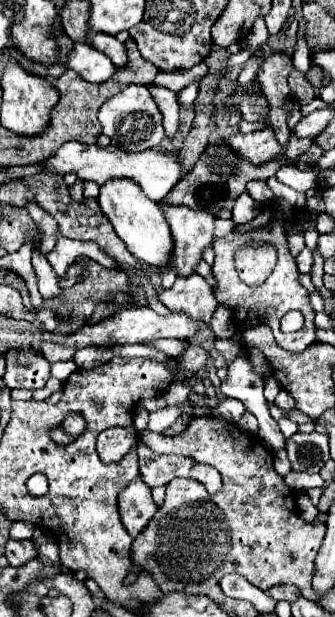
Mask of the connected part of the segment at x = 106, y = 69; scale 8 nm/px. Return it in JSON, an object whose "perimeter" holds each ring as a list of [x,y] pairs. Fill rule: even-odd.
{"perimeter":[[[73,44],[65,66],[77,72],[83,80],[97,84],[109,80],[115,72],[115,64],[109,60],[109,56],[87,44]]]}

